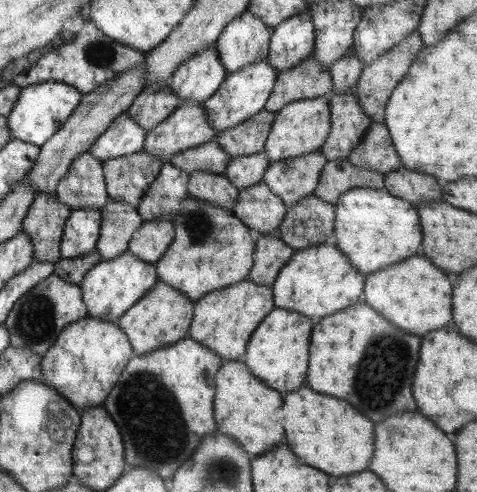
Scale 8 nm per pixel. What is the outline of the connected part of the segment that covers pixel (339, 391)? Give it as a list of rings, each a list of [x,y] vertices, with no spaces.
[[[361,300],[315,321],[309,340],[307,386],[319,394],[347,400],[355,406],[355,410],[359,410],[373,422],[379,422],[395,412],[415,410],[415,402],[411,396],[411,378],[417,364],[419,346],[420,338],[395,328]]]

